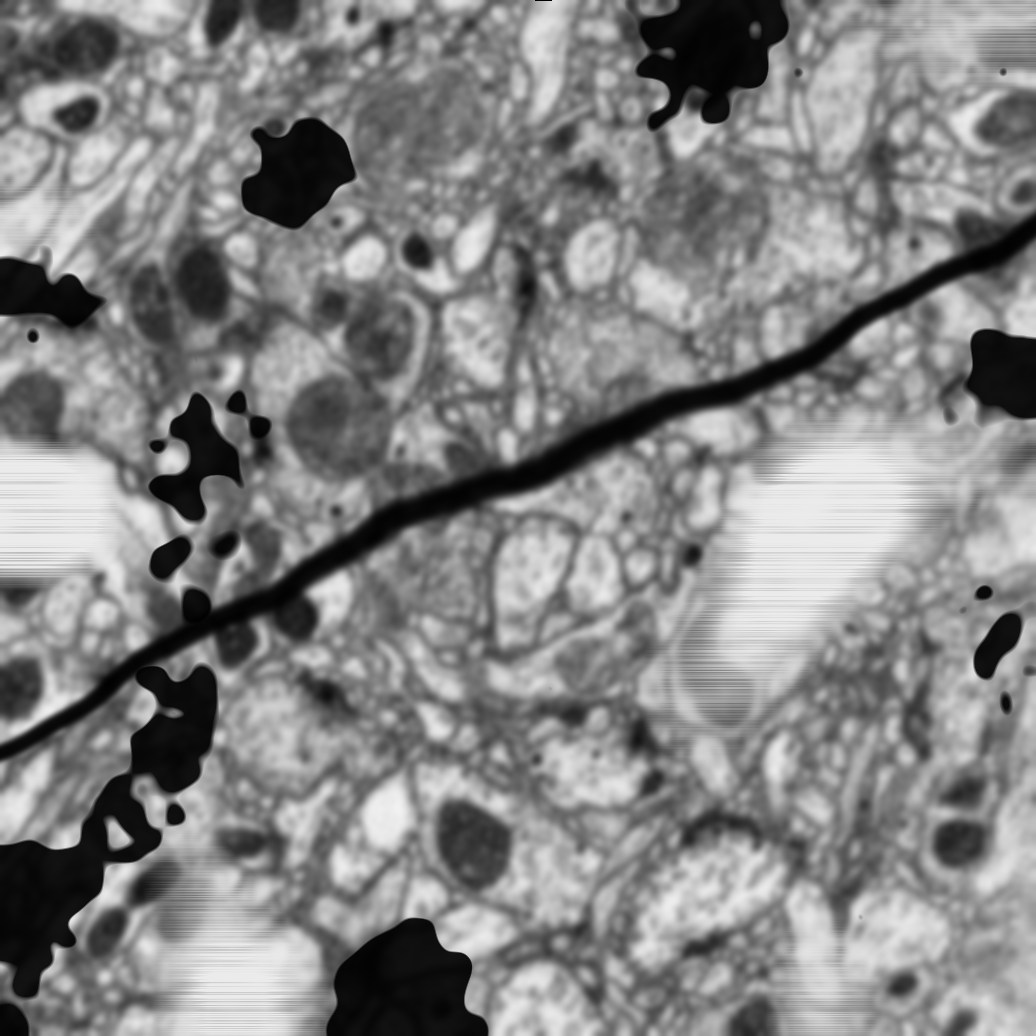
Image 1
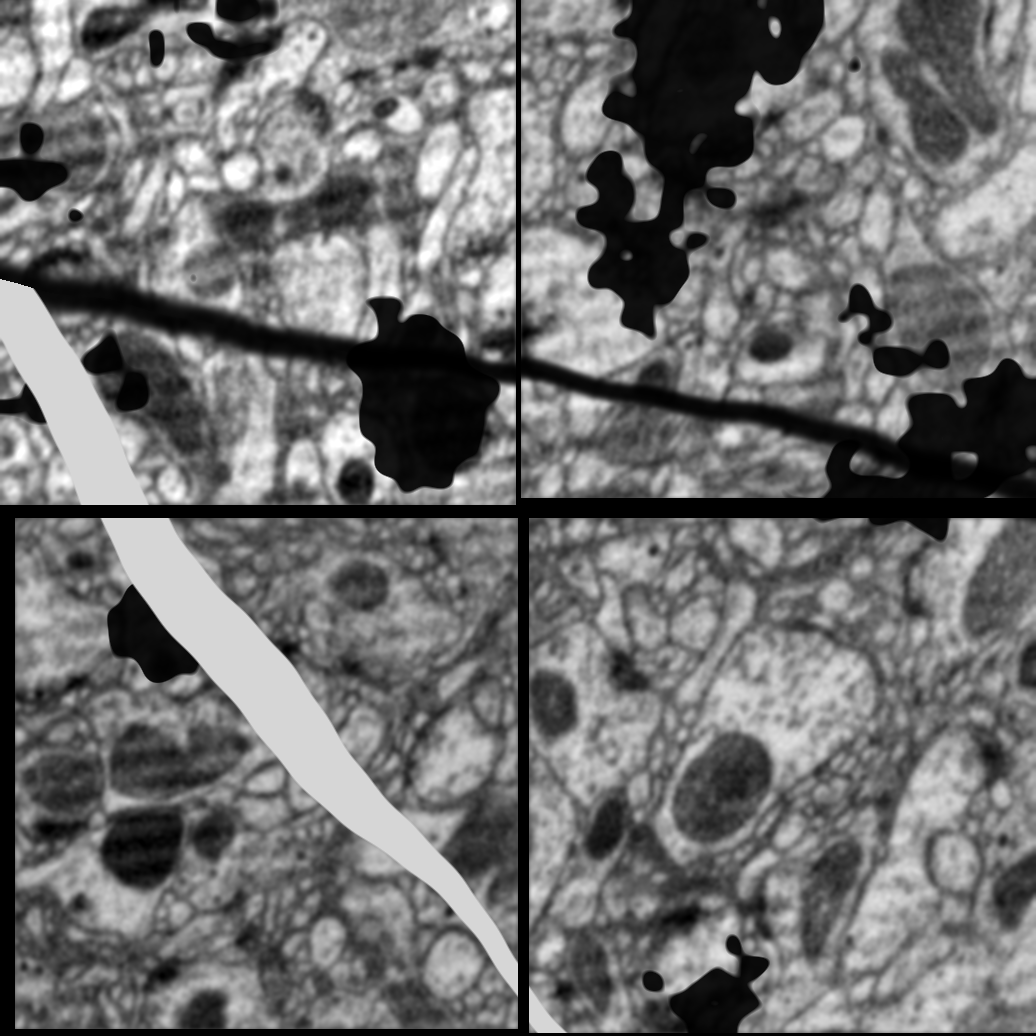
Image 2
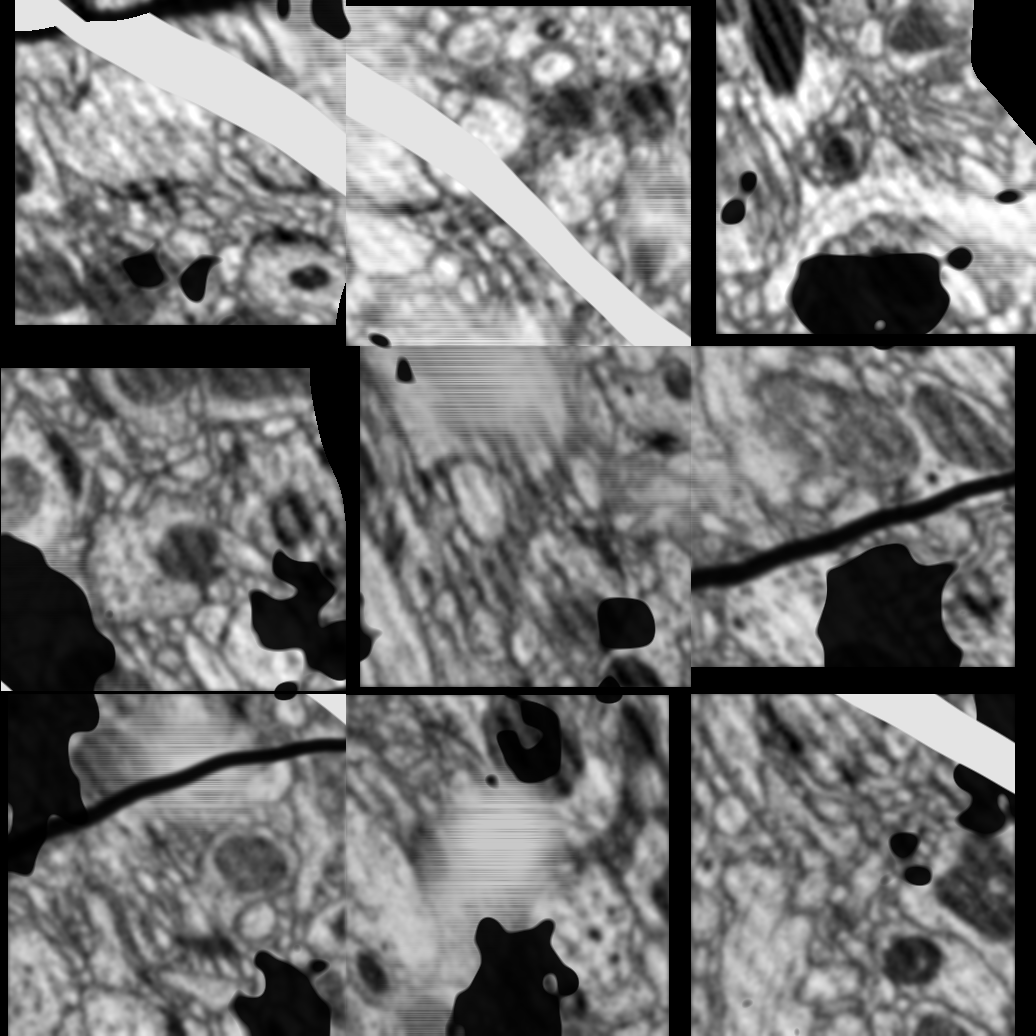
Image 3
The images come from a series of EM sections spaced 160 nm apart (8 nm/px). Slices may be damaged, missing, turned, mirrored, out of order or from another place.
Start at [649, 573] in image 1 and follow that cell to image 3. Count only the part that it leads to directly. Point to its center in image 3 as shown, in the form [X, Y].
[883, 386]

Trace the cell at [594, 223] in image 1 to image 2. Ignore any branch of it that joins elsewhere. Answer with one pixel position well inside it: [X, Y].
[589, 105]

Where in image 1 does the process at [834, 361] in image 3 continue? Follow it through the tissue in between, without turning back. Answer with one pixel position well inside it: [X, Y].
[703, 512]

